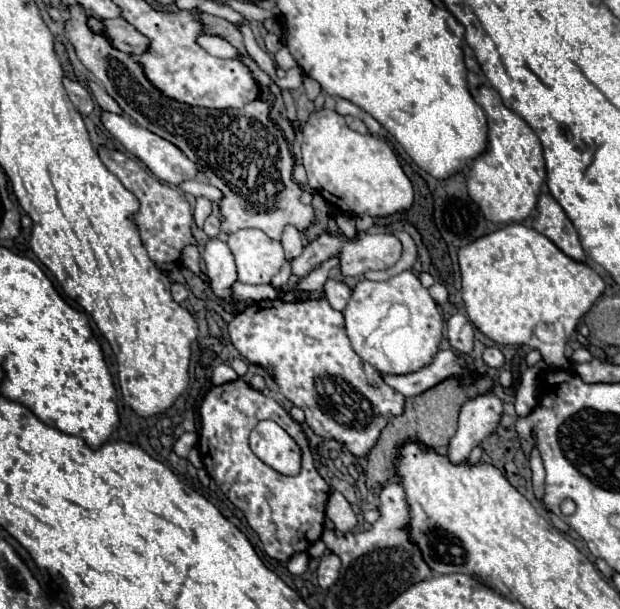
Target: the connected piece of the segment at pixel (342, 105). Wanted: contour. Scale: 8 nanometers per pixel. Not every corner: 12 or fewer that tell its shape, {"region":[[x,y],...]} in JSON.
{"region":[[336,99],[336,111],[340,115],[352,115],[362,119],[366,115],[358,105]]}

